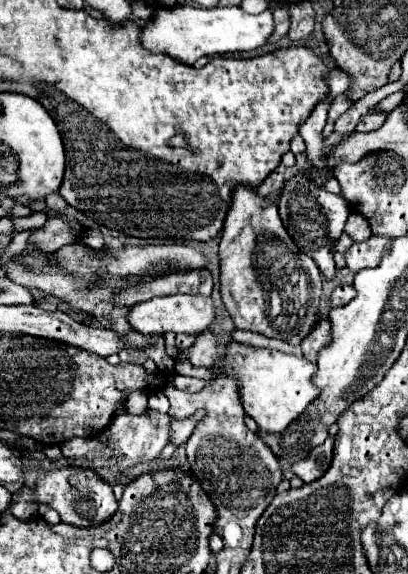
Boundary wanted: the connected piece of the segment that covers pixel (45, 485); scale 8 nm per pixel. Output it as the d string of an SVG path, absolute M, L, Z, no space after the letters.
M62 465L62 467L42 469L32 491L36 495L38 505L44 503L44 505L56 509L64 523L70 523L76 527L98 525L102 519L110 519L110 515L118 507L118 501L112 493L112 485L106 479L98 477L92 469L86 469L86 467Z

